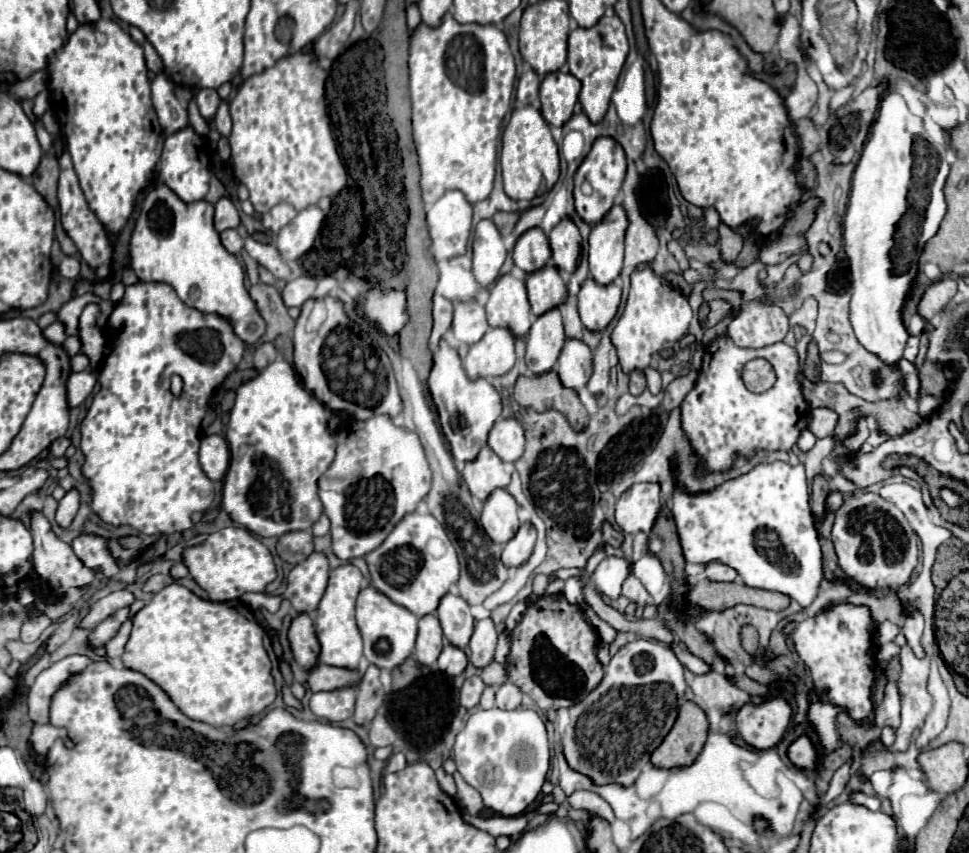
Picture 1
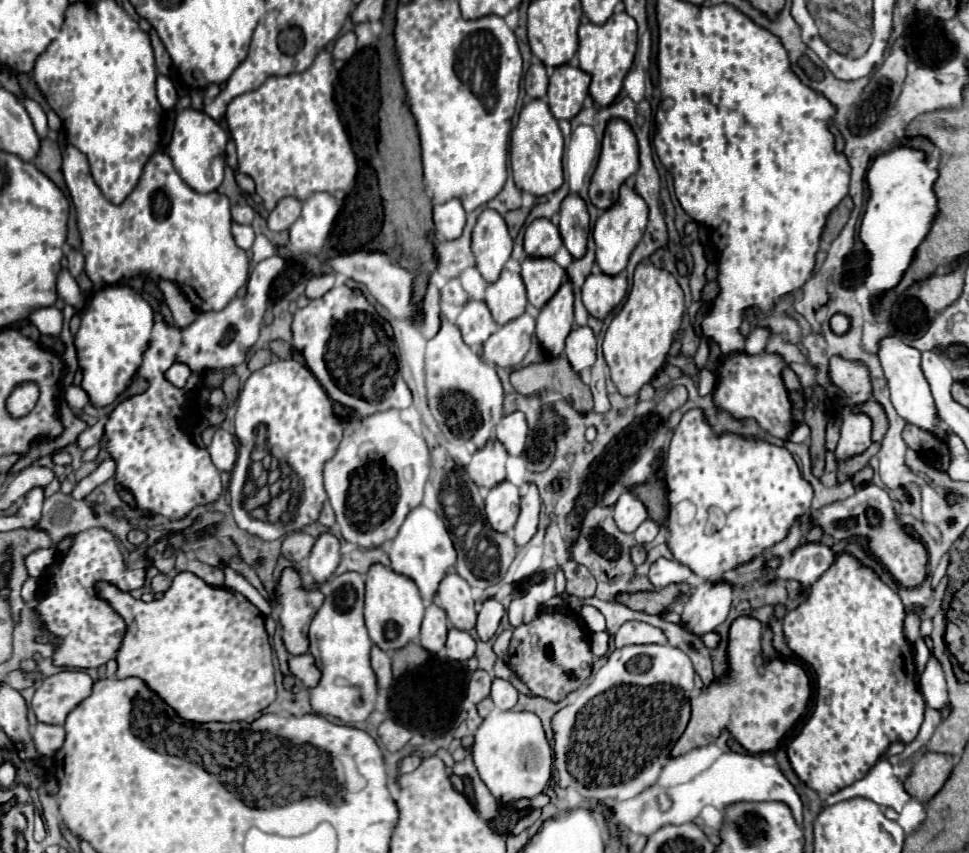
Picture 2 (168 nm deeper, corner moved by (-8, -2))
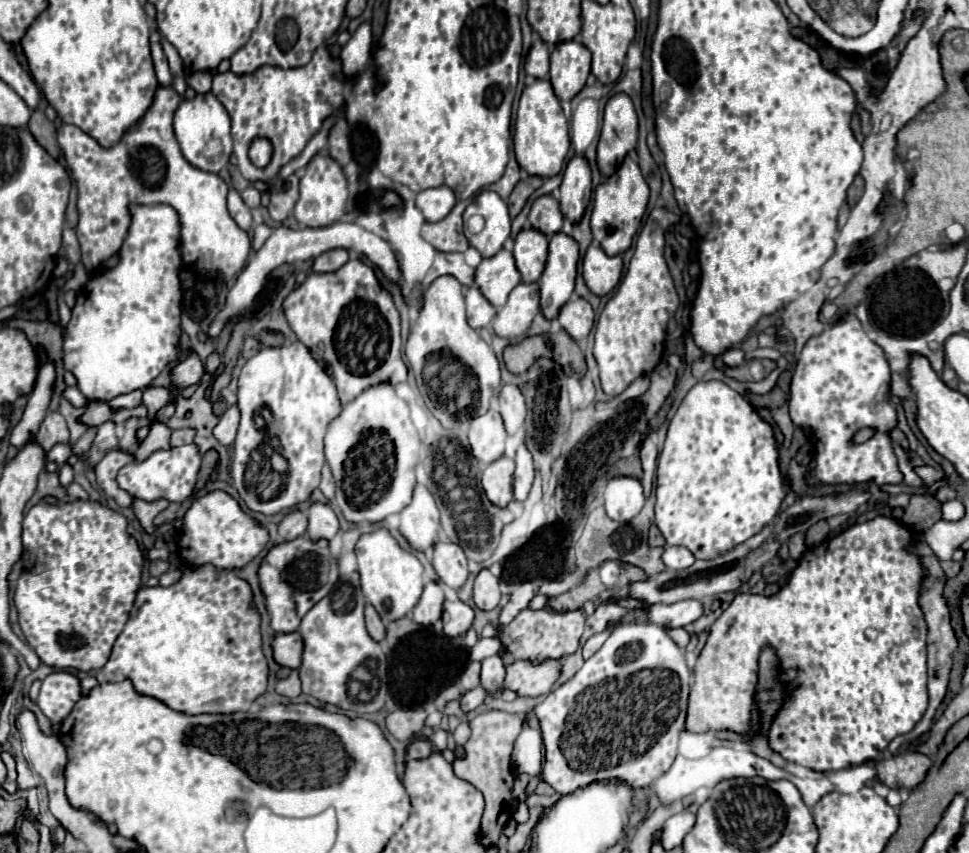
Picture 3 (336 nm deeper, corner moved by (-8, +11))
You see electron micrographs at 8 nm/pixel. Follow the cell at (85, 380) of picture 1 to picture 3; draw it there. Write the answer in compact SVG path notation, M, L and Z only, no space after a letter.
M67 387L63 391L63 397L73 405L73 407L85 407L87 405L87 399L81 395L81 391L77 387Z

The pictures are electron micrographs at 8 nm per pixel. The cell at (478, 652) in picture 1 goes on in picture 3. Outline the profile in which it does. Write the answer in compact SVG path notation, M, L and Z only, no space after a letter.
M481 569L479 575L475 577L473 599L475 599L475 605L479 609L485 609L487 611L487 609L497 607L497 603L501 599L499 581L497 581L497 577L489 569Z

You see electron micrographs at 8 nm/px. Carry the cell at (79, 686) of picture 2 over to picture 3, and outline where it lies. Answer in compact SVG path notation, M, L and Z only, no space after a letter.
M55 671L43 681L37 705L53 723L61 723L73 711L79 699L79 679L71 673Z

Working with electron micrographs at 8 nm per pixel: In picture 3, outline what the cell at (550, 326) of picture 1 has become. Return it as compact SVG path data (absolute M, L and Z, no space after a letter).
M563 231L549 237L549 255L545 271L539 277L541 285L541 311L547 319L559 315L559 307L573 295L575 273L579 261L579 245Z

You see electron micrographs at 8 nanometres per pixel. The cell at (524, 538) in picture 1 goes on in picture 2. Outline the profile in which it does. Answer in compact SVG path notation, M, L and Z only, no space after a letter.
M529 486L525 496L521 498L521 516L519 516L515 530L513 530L517 546L525 546L537 534L539 506L541 506L541 498L539 498L537 488Z

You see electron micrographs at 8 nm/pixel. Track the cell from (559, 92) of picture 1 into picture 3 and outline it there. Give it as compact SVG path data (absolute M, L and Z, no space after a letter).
M563 41L551 53L551 85L559 99L571 101L591 73L591 53L583 43Z

